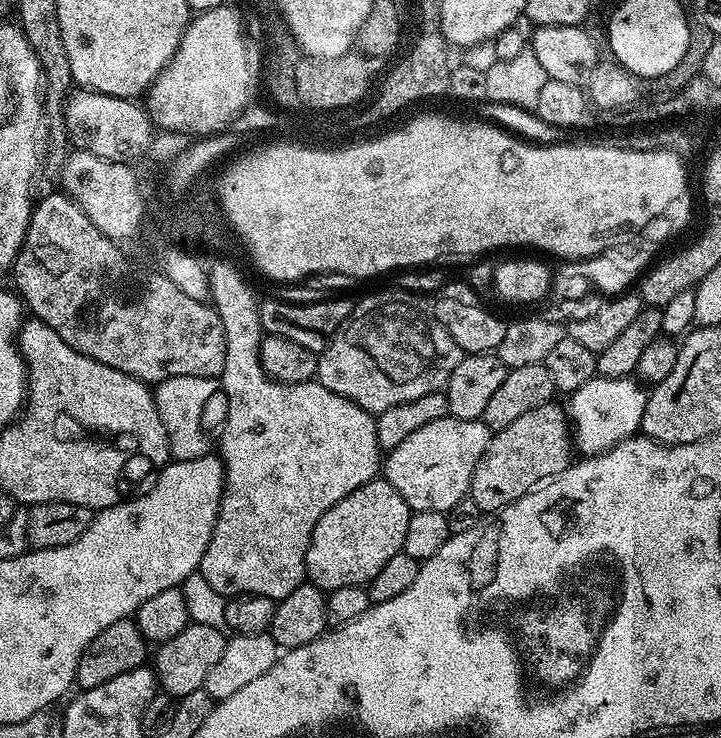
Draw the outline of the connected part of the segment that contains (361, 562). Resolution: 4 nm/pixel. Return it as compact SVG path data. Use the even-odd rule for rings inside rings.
M377 478L358 486L358 490L346 494L342 502L334 502L334 506L330 506L330 510L326 510L322 518L318 518L318 526L314 526L314 534L306 550L304 571L307 583L313 584L325 593L338 590L338 586L367 586L374 578L374 574L378 574L378 570L386 566L390 558L394 558L394 554L404 550L406 525L410 522L412 513L402 494L398 494L398 490L394 490L394 486L390 486L388 480Z

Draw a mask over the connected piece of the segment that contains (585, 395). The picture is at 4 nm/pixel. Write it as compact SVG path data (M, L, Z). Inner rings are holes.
M595 375L586 386L578 386L578 390L571 392L567 400L566 411L575 451L581 457L597 456L640 432L648 392L645 385L632 376L606 378Z

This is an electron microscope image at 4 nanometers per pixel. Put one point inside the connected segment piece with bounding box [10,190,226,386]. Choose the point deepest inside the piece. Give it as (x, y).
(65, 260)

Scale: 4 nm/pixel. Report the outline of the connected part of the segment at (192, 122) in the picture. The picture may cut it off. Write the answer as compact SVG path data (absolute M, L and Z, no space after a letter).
M223 4L214 10L195 13L195 15L189 19L188 28L182 34L182 42L178 46L178 50L169 64L160 71L158 78L146 93L146 101L148 100L148 104L146 103L146 111L152 120L153 125L155 125L157 129L166 132L177 132L178 134L188 135L191 138L213 136L216 133L221 133L225 130L231 129L233 125L235 125L232 123L234 123L239 117L241 118L244 111L240 107L240 104L244 104L244 95L248 92L249 86L250 70L248 69L248 52L242 46L242 33L240 33L240 28L236 28L236 16L232 16L232 12L227 12L226 6Z

